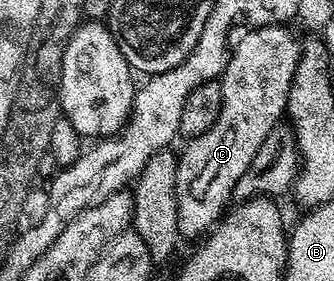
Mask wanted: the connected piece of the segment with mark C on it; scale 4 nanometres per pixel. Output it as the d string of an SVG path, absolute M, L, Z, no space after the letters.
M287 25L253 27L244 30L245 33L239 40L238 38L234 40L230 48L231 56L221 76L223 84L221 113L217 121L213 121L213 129L209 129L209 133L201 133L201 137L190 140L186 144L187 148L183 152L180 150L177 155L179 171L175 182L175 196L177 197L177 225L180 236L203 237L214 228L232 202L237 181L241 181L244 173L251 168L253 157L257 157L257 149L265 145L265 137L269 137L271 130L280 126L287 109L289 89L299 64L301 50L301 39L298 39L290 31L291 29Z

